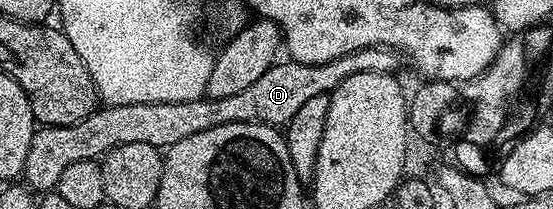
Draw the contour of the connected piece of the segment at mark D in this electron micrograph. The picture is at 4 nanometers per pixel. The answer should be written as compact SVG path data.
M369 46L362 48L360 52L330 60L328 64L282 61L275 61L268 72L260 76L260 80L254 81L249 88L244 88L244 92L239 92L236 96L203 96L176 104L103 105L83 122L71 126L42 126L35 129L32 148L28 148L25 185L35 192L53 191L68 164L76 164L76 160L89 158L101 159L120 144L152 144L159 148L169 148L172 144L180 144L180 140L188 140L188 136L196 136L196 132L208 132L208 128L220 128L220 124L233 122L259 122L275 128L285 127L305 102L321 94L333 94L337 86L348 80L348 76L356 76L360 72L394 74L398 62L400 63L400 55L397 50L389 50L386 46Z

